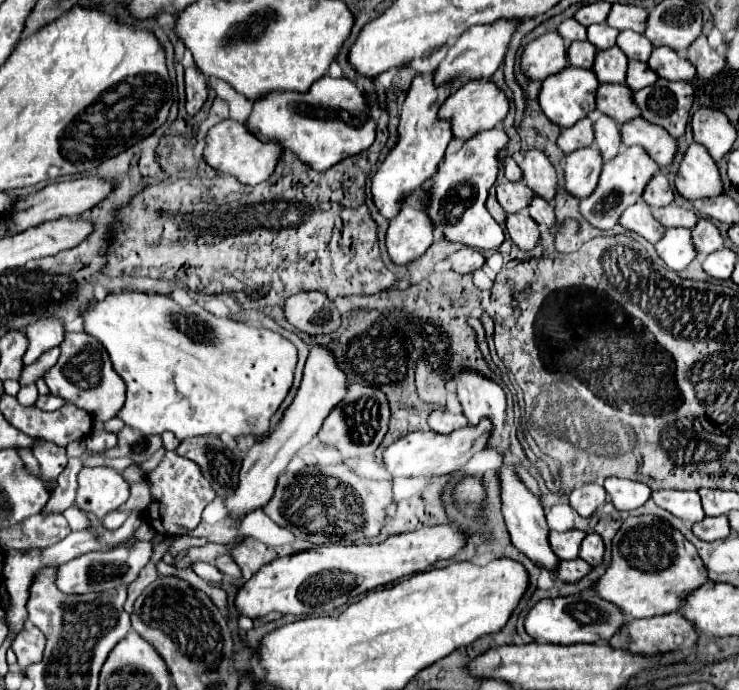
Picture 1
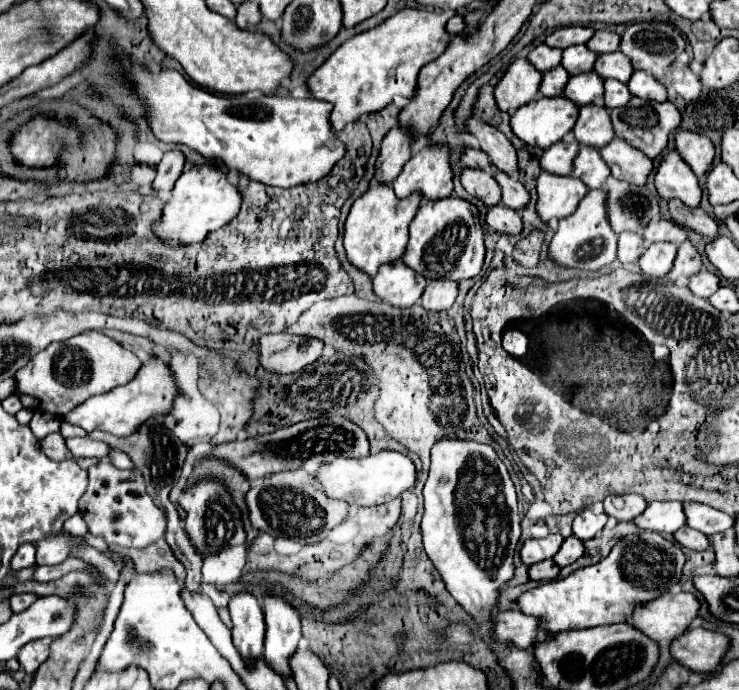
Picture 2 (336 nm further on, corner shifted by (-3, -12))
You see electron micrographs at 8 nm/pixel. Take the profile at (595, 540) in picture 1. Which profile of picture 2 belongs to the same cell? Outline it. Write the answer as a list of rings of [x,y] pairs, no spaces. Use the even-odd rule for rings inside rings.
[[[569,536],[569,538],[565,538],[561,550],[557,552],[557,556],[555,556],[553,560],[555,560],[559,566],[569,566],[569,564],[573,564],[575,560],[579,560],[583,554],[585,554],[583,542],[581,542],[577,536]]]

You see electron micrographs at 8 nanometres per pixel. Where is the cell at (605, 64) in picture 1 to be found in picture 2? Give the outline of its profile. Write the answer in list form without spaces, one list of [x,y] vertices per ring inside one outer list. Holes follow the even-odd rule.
[[[585,72],[585,74],[571,76],[569,84],[565,86],[565,96],[569,96],[569,100],[577,102],[579,106],[595,104],[595,102],[601,104],[603,94],[605,94],[603,82],[605,80],[597,76],[597,72]]]

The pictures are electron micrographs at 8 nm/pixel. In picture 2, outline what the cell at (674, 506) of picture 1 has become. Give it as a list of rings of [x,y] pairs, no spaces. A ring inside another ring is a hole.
[[[651,502],[647,510],[637,516],[635,524],[643,530],[653,530],[653,532],[665,532],[673,534],[677,528],[685,526],[685,512],[681,502]]]

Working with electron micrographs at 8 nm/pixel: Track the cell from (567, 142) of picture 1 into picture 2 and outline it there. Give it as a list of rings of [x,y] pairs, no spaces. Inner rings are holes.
[[[569,132],[563,140],[559,140],[557,144],[549,146],[541,158],[541,168],[559,176],[571,174],[573,172],[573,160],[579,152],[579,144],[575,140],[575,136]]]

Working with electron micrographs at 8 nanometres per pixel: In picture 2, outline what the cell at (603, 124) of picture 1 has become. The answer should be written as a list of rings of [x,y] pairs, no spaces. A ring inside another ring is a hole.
[[[581,146],[579,156],[573,162],[573,176],[583,180],[589,188],[601,188],[611,172],[605,168],[605,160],[601,158],[599,148]]]

